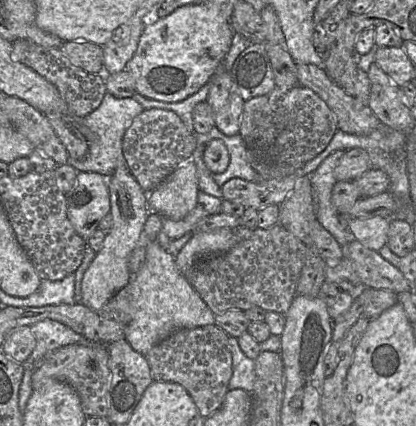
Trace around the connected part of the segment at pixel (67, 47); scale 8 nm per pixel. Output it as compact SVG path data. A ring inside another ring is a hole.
M66 41L59 50L75 66L91 74L98 74L103 68L103 48L92 42Z

